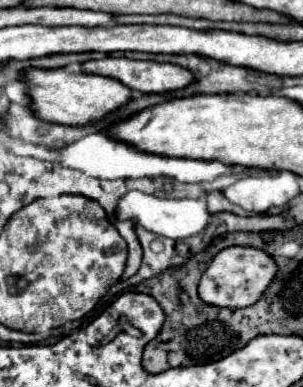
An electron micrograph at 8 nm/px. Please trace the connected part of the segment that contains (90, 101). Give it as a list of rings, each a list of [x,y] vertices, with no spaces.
[[[30,69],[24,73],[26,83],[30,87],[30,97],[32,97],[32,111],[36,117],[60,125],[74,125],[74,127],[84,127],[90,123],[96,123],[104,119],[108,113],[114,113],[116,109],[124,107],[134,95],[124,83],[116,79],[108,79],[102,75],[74,75],[66,73],[64,69]]]

